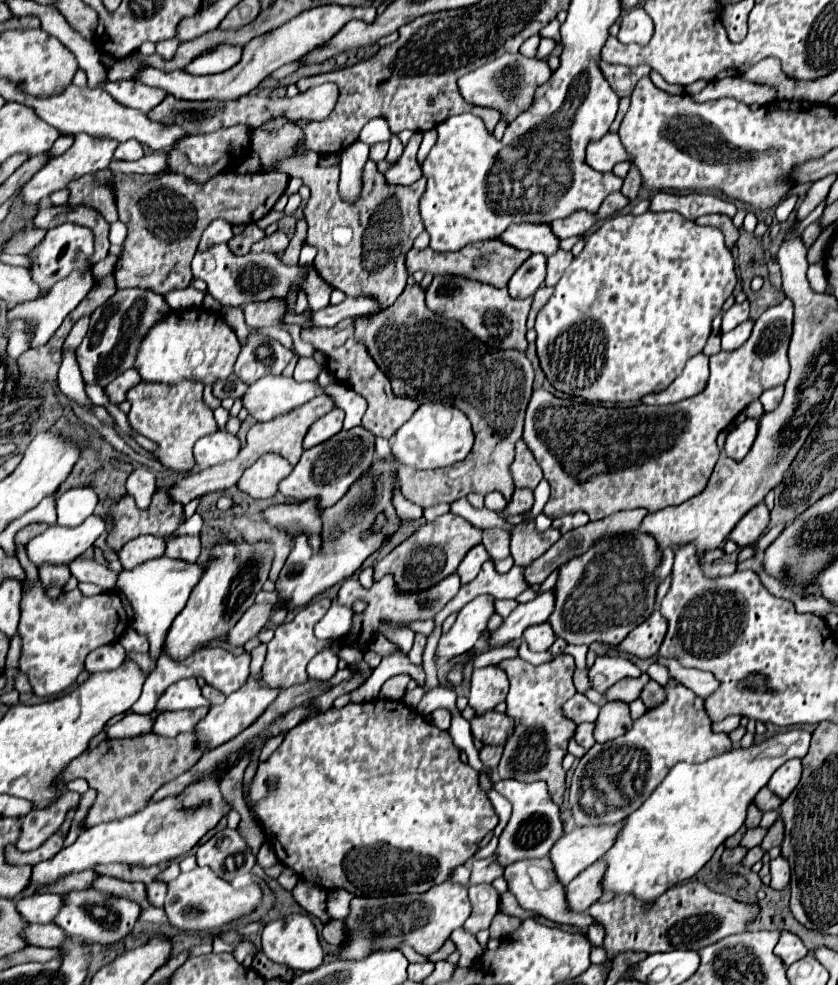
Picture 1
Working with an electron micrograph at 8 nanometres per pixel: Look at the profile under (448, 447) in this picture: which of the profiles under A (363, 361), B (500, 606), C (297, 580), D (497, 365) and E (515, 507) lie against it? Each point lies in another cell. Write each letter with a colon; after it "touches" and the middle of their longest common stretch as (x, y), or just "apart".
A: touches (405, 421)
B: apart
C: touches (397, 459)
D: touches (464, 415)
E: apart

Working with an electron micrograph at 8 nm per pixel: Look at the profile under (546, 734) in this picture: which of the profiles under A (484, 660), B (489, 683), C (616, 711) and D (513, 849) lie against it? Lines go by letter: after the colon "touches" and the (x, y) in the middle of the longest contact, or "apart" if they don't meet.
A: touches (507, 659)
B: touches (507, 678)
C: apart
D: touches (547, 790)

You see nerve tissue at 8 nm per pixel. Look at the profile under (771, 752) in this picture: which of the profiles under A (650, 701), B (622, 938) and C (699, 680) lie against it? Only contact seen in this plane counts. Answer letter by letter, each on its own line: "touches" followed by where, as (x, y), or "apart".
A: apart
B: touches (659, 895)
C: apart

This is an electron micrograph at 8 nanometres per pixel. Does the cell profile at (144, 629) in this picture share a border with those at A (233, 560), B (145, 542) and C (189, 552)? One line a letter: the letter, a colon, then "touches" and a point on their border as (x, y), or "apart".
A: touches (182, 608)
B: touches (143, 563)
C: touches (178, 559)

